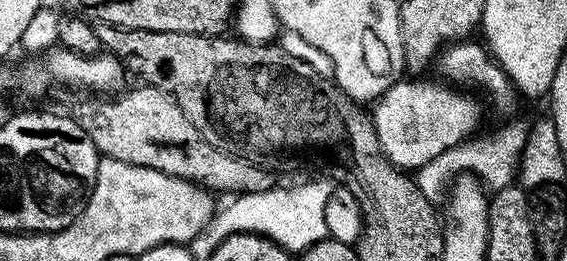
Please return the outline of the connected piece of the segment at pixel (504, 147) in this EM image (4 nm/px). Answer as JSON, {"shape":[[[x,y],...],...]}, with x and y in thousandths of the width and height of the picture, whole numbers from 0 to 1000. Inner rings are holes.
{"shape":[[[915,452],[892,467],[898,475],[884,490],[882,502],[855,521],[854,533],[838,525],[829,540],[811,548],[808,563],[795,563],[785,586],[778,586],[778,602],[771,602],[764,617],[757,617],[750,636],[737,644],[730,693],[743,724],[746,751],[762,770],[772,766],[772,747],[781,728],[781,743],[790,728],[792,705],[797,697],[794,686],[801,670],[813,667],[815,655],[825,655],[831,667],[825,674],[841,678],[843,697],[866,739],[903,713],[910,697],[915,663],[919,586],[926,571],[926,540],[933,525],[933,494],[938,479],[935,452]]]}

